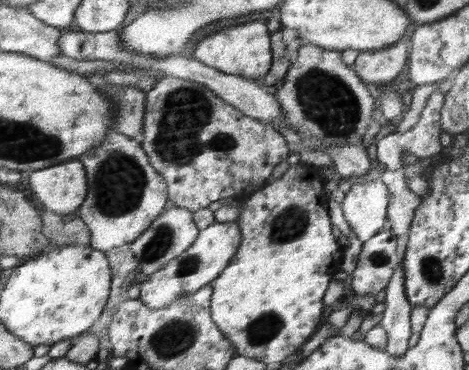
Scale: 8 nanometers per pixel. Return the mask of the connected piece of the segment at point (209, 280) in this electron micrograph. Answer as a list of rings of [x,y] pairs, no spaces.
[[[237,220],[227,223],[215,222],[215,225],[207,229],[201,229],[199,231],[199,239],[189,251],[179,255],[177,259],[171,261],[161,271],[149,275],[148,279],[140,284],[140,298],[153,309],[163,309],[173,305],[186,293],[197,293],[200,289],[205,288],[206,285],[213,284],[221,271],[233,259],[234,253],[237,253],[241,240],[240,227]]]

